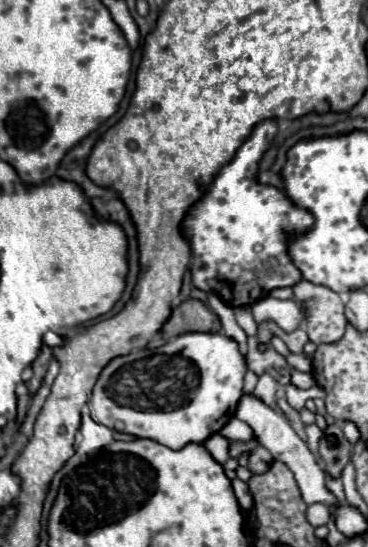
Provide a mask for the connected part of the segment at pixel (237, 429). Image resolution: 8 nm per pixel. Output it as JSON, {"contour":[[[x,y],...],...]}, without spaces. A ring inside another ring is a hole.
{"contour":[[[236,417],[228,421],[228,425],[220,431],[222,435],[226,435],[228,439],[232,441],[240,441],[240,443],[248,443],[248,441],[254,441],[254,433],[252,429],[246,429],[246,423],[238,421]]]}

